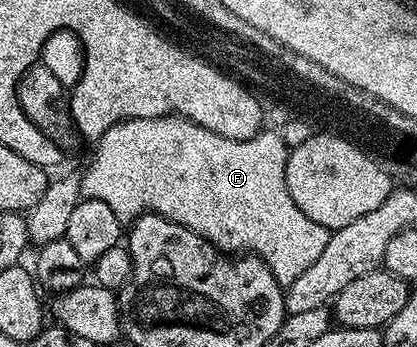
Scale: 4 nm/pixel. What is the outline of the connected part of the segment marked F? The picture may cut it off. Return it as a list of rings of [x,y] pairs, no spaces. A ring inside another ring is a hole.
[[[175,115],[170,117],[133,117],[131,121],[119,121],[117,125],[106,130],[100,136],[99,141],[95,142],[94,149],[96,149],[96,154],[93,155],[88,170],[80,177],[81,194],[90,199],[102,199],[102,203],[109,205],[110,211],[114,211],[114,215],[118,215],[121,222],[131,223],[137,217],[141,217],[143,213],[157,213],[190,231],[194,231],[200,237],[205,237],[211,245],[216,245],[229,255],[261,257],[266,263],[266,267],[270,267],[274,279],[278,279],[278,283],[285,287],[294,283],[294,279],[298,279],[298,275],[302,275],[302,271],[306,271],[314,263],[314,259],[318,259],[318,255],[322,255],[322,251],[326,251],[330,230],[322,227],[322,223],[314,223],[314,219],[302,215],[302,211],[298,209],[298,203],[294,203],[294,199],[290,197],[290,191],[286,187],[286,163],[290,148],[283,141],[279,132],[261,131],[250,139],[239,141],[238,139],[226,139],[198,123],[189,121],[187,117]]]

